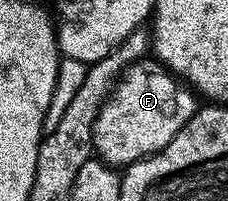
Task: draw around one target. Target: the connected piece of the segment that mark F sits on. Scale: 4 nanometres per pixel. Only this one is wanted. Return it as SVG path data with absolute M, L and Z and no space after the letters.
M147 56L122 71L94 121L94 154L115 168L125 168L160 152L200 109L195 91Z

